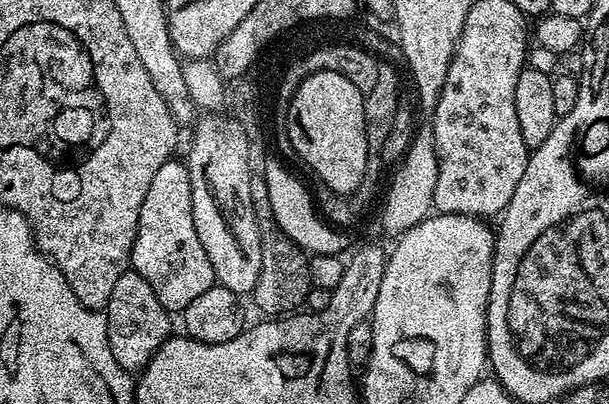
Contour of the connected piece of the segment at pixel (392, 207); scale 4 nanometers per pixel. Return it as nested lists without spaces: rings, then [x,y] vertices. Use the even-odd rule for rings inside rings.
[[[431,125],[424,127],[412,138],[400,167],[392,174],[392,183],[388,186],[388,195],[384,198],[384,207],[380,210],[380,226],[391,236],[405,234],[421,220],[433,213],[434,188],[438,185],[438,156],[436,141]]]

